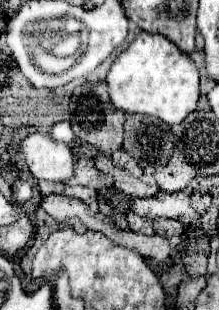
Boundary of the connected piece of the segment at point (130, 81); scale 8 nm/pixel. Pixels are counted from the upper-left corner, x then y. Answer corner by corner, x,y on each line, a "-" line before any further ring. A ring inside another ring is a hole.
141,31
135,41
113,61
109,75
109,97
113,107
125,113
145,113
159,117
167,125
179,125
199,101
199,69
191,55
181,53
171,39
161,33

